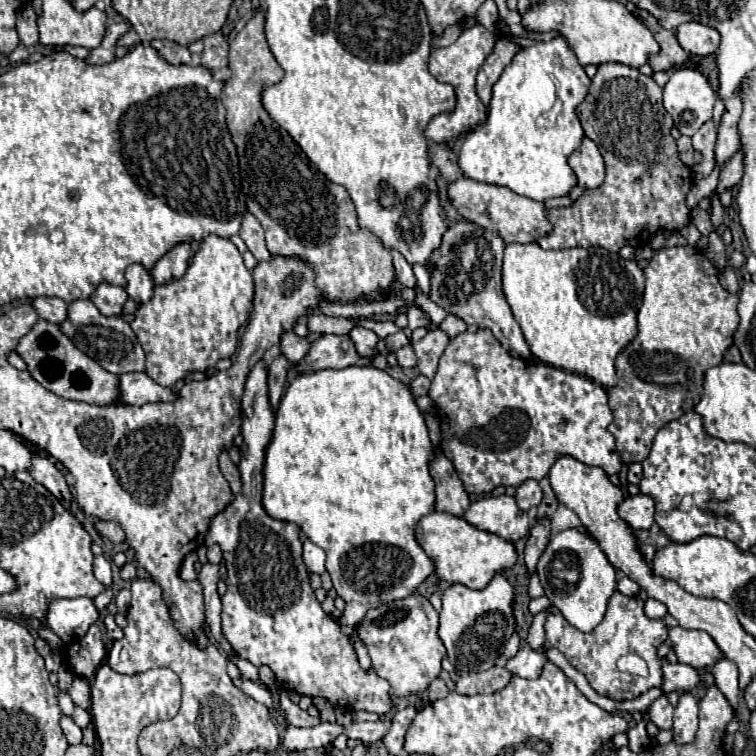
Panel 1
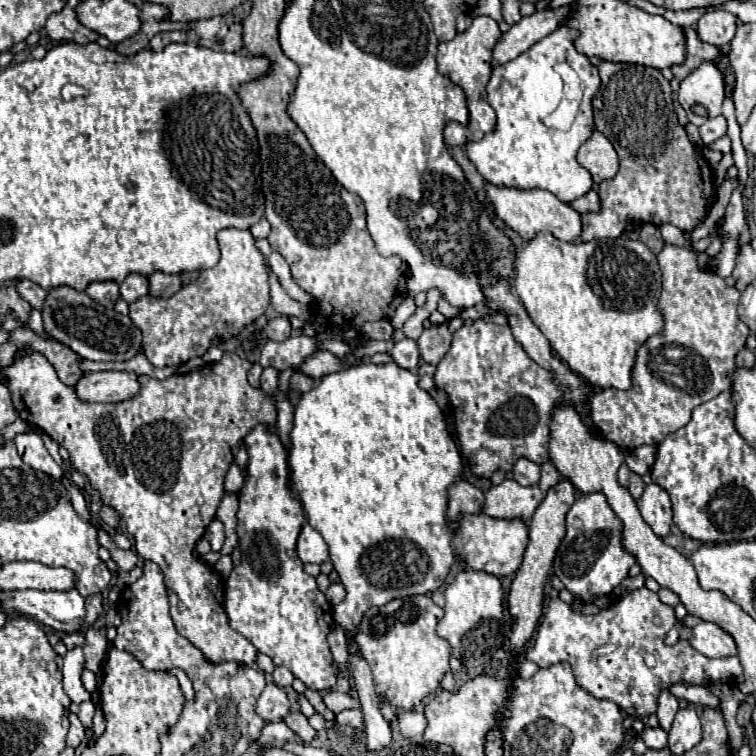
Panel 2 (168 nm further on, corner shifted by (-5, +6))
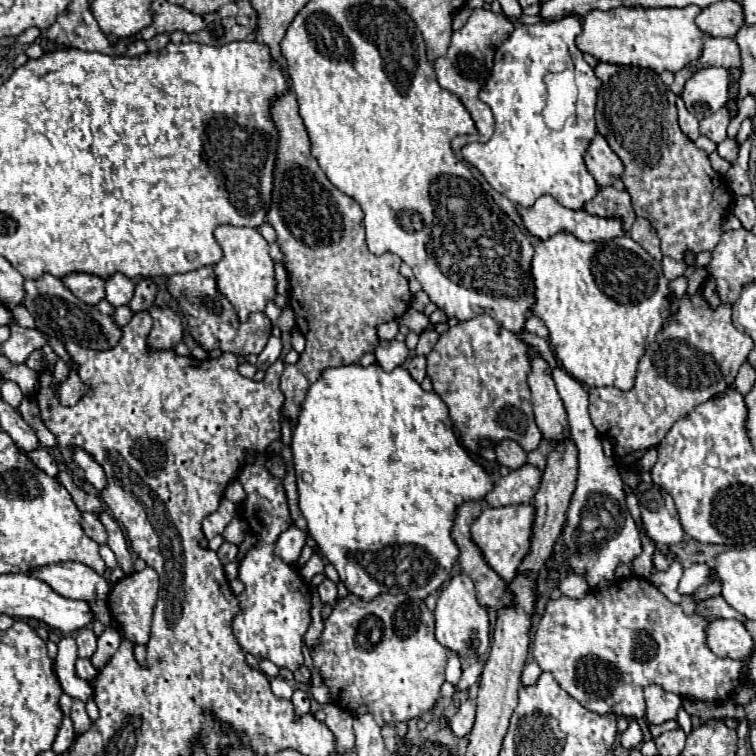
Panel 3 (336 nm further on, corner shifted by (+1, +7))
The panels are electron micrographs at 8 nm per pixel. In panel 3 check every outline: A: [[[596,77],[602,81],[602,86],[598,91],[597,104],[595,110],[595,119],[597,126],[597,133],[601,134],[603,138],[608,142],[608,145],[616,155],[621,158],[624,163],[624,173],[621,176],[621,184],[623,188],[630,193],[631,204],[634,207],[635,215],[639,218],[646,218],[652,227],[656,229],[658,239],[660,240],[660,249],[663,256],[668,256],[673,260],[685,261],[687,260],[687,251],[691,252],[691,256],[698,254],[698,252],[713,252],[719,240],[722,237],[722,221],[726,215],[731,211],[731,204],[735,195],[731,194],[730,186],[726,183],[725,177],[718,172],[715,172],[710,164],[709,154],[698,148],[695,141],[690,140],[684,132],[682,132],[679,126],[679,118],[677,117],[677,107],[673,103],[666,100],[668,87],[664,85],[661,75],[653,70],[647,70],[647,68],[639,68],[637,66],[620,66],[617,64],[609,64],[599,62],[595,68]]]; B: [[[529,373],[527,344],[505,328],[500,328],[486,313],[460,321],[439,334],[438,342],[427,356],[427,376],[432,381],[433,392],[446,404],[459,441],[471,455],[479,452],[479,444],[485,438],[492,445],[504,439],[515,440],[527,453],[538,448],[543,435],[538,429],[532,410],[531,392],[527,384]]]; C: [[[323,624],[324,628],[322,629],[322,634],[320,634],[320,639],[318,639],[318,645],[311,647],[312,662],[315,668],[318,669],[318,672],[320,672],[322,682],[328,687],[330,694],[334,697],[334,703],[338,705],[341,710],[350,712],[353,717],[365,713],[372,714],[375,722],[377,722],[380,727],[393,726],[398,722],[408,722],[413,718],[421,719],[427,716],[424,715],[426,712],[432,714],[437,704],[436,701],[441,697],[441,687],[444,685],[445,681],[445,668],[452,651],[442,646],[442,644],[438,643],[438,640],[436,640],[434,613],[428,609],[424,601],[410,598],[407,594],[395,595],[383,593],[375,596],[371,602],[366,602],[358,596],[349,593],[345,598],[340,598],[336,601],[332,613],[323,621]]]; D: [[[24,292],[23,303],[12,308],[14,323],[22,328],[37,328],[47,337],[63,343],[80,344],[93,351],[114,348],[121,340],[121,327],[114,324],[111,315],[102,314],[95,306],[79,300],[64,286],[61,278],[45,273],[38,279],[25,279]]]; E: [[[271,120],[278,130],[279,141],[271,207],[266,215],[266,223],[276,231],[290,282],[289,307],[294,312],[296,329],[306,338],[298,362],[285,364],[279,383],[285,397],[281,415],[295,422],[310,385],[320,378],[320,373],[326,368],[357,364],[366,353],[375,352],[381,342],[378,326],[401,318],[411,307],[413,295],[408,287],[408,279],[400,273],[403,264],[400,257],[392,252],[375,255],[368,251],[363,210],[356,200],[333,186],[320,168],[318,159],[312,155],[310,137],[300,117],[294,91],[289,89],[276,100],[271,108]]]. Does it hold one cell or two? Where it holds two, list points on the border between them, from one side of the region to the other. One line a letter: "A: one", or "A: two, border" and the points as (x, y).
A: one
B: one
C: one
D: two, border (23, 303), (31, 315), (37, 327)
E: one

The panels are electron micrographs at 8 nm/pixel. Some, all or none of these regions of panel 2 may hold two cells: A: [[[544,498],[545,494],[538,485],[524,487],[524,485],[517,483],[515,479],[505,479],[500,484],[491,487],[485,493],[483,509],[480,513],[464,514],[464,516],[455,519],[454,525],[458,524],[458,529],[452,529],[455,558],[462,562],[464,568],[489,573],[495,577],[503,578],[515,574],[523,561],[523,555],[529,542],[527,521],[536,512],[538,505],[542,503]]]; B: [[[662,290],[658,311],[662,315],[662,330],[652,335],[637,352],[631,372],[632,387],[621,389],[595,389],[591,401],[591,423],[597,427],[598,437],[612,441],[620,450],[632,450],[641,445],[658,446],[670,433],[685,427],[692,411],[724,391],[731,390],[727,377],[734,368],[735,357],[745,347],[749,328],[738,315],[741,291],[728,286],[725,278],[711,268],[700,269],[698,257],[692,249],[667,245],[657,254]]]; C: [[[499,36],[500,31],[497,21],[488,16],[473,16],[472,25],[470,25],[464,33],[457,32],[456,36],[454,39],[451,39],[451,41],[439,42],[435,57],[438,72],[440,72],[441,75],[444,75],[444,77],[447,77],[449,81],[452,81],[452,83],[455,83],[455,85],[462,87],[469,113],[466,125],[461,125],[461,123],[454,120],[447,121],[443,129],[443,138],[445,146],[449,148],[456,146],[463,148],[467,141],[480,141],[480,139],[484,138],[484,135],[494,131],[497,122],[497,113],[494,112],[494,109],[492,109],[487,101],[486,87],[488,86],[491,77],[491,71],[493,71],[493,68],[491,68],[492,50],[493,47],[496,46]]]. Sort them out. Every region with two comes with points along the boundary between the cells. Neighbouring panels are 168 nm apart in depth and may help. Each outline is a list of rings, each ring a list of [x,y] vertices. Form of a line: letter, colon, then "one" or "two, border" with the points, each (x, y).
A: two, border (481, 512), (495, 518), (504, 518), (506, 520), (517, 518), (526, 522)
B: one
C: one

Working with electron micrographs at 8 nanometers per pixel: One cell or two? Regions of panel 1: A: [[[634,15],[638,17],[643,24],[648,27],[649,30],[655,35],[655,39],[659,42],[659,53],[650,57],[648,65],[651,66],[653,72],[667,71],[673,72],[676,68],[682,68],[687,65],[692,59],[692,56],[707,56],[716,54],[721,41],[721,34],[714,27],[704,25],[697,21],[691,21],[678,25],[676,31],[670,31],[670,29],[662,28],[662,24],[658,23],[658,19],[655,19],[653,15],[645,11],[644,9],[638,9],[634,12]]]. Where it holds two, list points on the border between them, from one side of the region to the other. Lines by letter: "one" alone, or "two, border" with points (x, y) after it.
A: two, border (676, 31), (678, 43), (691, 56)

